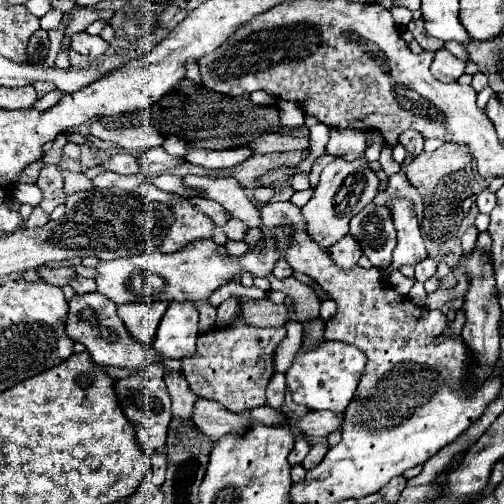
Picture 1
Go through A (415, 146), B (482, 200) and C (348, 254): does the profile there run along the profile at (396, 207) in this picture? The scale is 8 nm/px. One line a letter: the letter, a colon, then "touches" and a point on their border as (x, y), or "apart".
A: apart
B: apart
C: apart

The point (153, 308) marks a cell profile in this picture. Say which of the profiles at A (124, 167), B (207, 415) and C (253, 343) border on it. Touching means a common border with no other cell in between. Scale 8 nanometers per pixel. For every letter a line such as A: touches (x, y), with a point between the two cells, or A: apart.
A: apart
B: apart
C: apart

